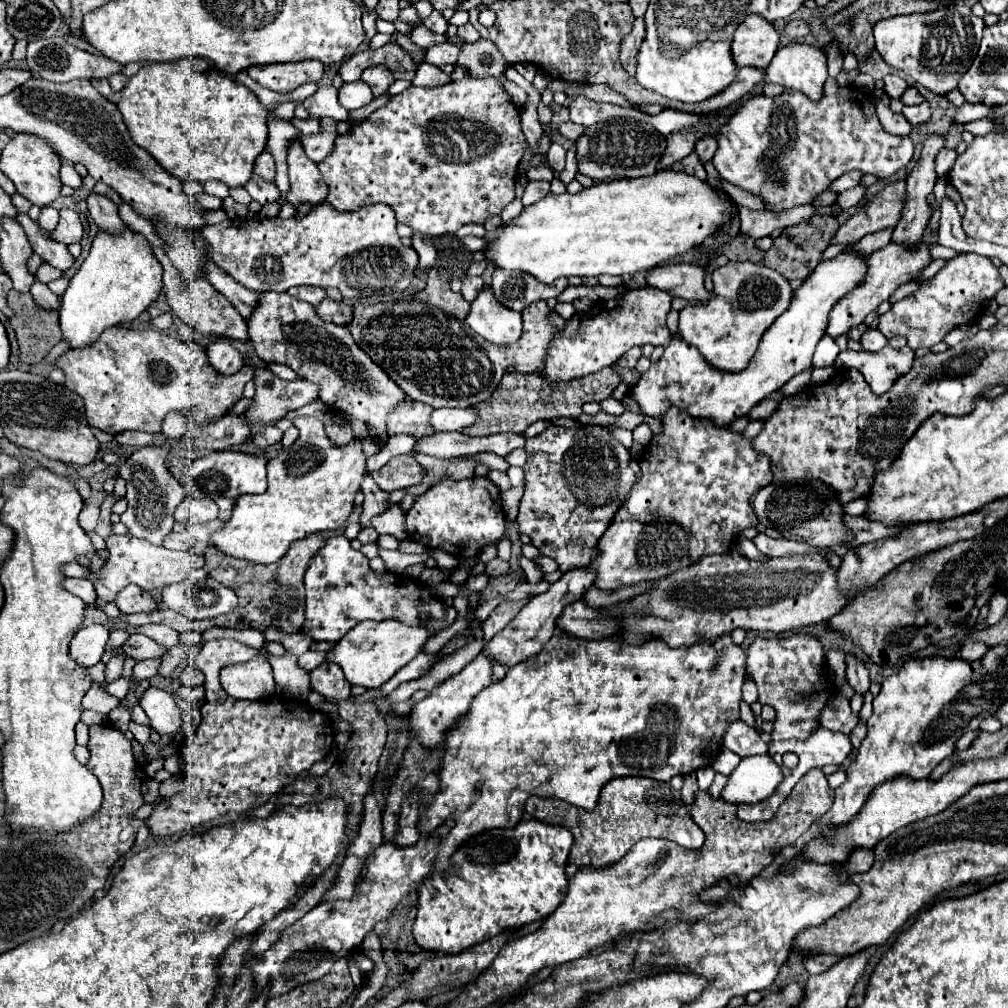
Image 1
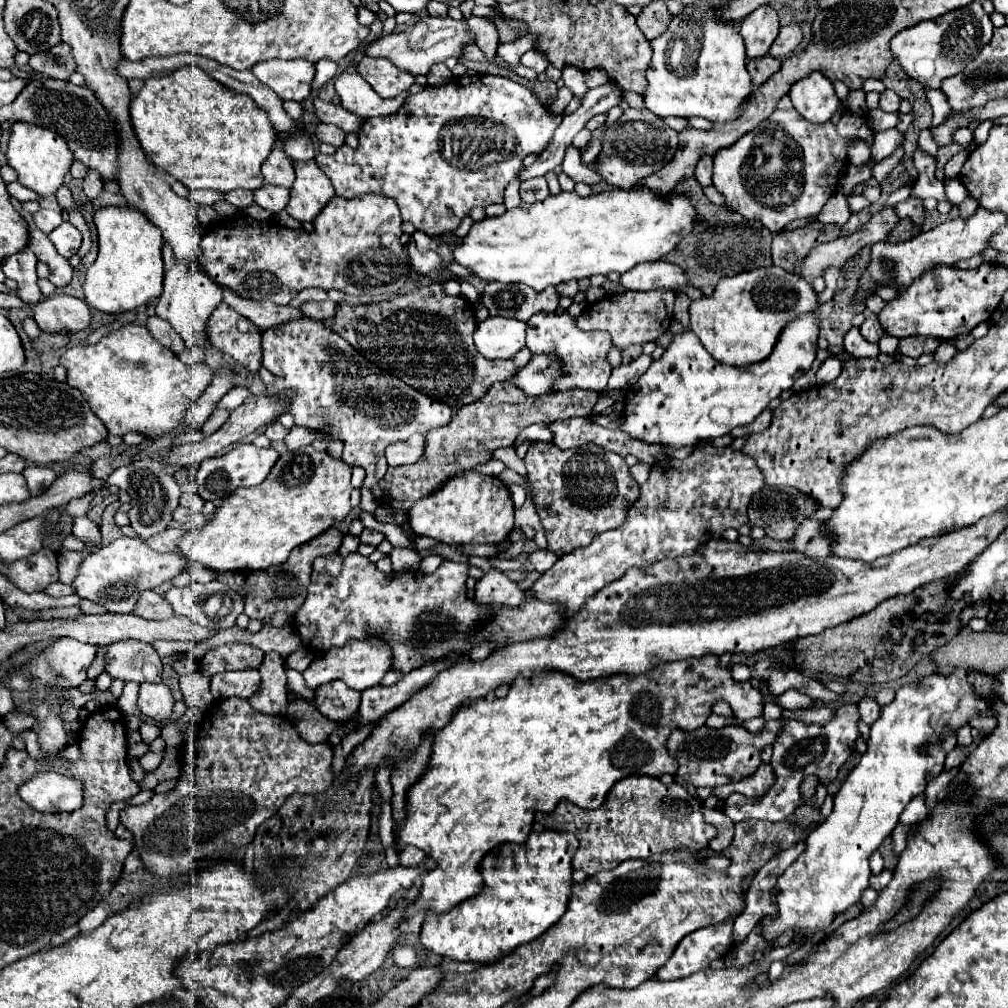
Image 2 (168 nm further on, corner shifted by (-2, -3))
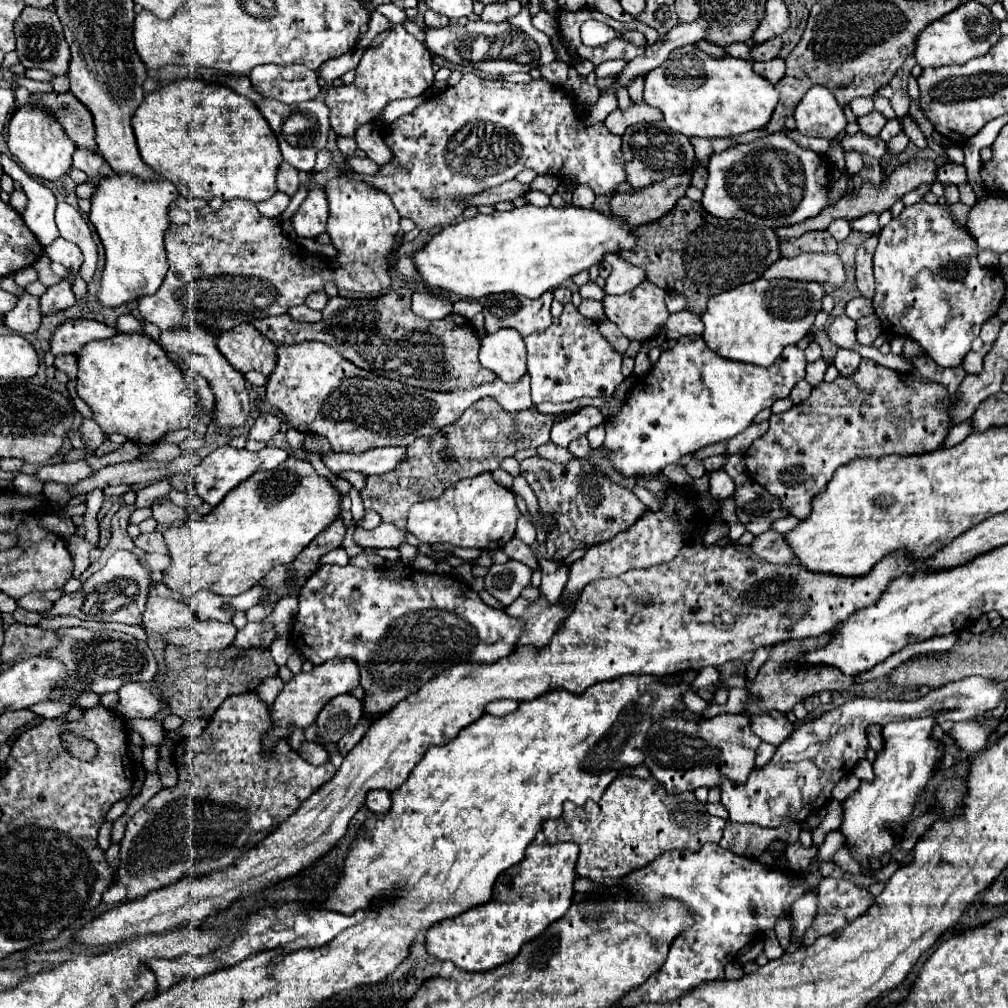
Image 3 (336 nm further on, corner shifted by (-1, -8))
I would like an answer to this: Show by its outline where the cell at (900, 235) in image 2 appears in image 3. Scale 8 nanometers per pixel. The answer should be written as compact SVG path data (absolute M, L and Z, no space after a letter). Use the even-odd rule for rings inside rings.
M918 202L914 206L906 206L900 216L882 228L874 252L876 296L872 302L886 334L916 340L940 366L960 366L972 340L980 334L982 324L996 316L1000 304L1004 302L1006 282L1000 272L978 264L978 250L972 236L952 220L948 208L950 204Z

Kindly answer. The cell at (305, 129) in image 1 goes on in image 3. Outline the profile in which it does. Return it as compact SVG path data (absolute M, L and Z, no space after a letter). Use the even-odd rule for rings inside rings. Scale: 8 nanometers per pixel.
M338 136L336 138L336 146L340 148L340 152L344 156L354 156L354 150L356 150L356 142L352 138L346 138L346 136Z

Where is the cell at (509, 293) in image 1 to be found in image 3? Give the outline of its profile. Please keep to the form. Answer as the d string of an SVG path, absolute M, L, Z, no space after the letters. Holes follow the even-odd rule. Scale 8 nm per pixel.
M550 292L542 294L536 300L528 300L516 294L488 296L482 310L486 318L486 332L496 332L500 328L516 328L522 336L542 332L552 324L550 304Z

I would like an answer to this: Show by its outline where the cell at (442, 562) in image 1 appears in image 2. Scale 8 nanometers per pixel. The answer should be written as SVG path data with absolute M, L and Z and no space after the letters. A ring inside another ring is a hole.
M339 553L317 557L313 563L309 595L303 607L299 607L299 611L295 613L295 627L303 641L303 647L313 653L325 653L335 645L341 647L349 639L379 637L391 647L393 653L391 669L409 673L435 659L445 659L445 655L451 653L465 657L471 653L475 645L485 641L491 645L509 645L517 641L529 641L535 637L555 635L565 625L565 619L561 619L561 611L557 611L553 603L531 601L519 607L481 605L467 597L465 587L467 577L469 577L469 565L453 561L445 561L431 575L421 571L403 571L397 575L385 575L375 567L375 563L371 563L367 557L359 553L351 553L347 557L341 557Z

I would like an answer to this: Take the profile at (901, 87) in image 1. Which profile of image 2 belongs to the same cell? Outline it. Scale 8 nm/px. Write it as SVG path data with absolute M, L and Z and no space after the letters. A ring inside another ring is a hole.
M887 89L885 93L881 93L881 99L879 99L879 109L881 111L887 111L887 113L897 113L899 111L899 95L891 89Z

